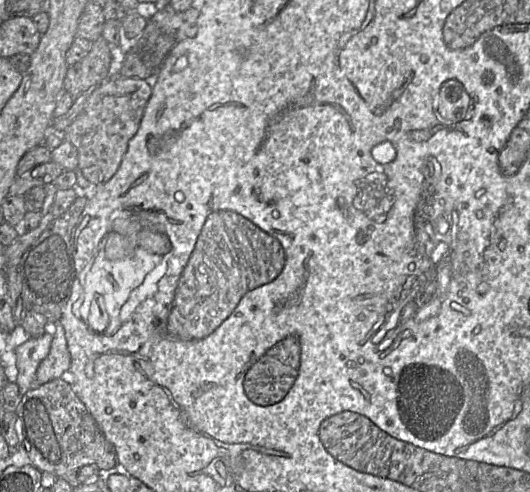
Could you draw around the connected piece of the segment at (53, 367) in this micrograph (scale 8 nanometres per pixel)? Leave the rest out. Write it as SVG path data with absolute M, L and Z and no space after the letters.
M60 322L55 324L56 333L52 340L49 354L38 366L33 388L60 378L70 368L71 357L67 347L64 328Z

